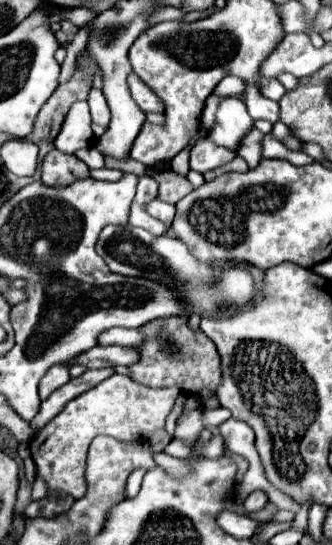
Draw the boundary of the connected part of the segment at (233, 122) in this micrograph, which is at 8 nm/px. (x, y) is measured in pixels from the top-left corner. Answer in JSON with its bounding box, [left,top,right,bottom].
[209,96,253,150]

